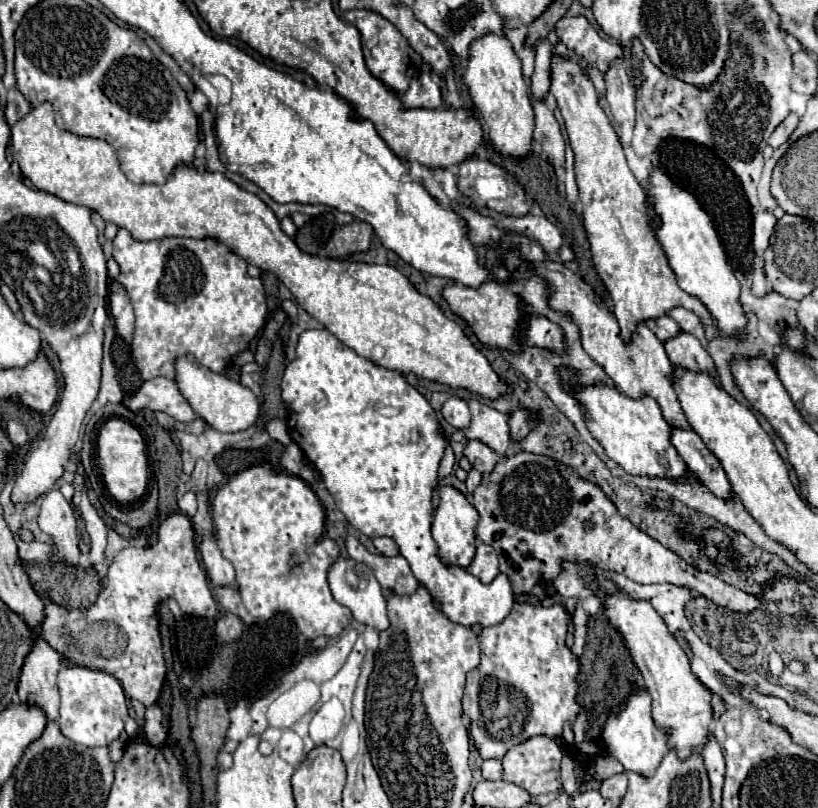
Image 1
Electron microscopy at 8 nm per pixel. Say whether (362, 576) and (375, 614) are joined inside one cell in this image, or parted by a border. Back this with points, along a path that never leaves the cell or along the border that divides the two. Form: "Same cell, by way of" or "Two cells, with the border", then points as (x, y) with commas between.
Same cell, by way of (372, 580)

